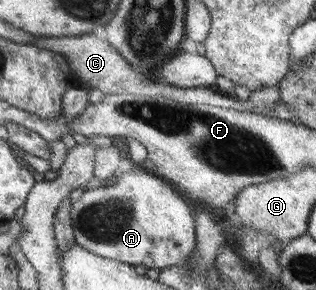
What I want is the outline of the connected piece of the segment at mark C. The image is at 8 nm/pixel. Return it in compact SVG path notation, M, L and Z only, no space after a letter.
M93 33L69 37L40 36L36 39L35 45L38 48L50 50L54 54L61 54L70 65L71 72L82 84L86 84L92 89L98 89L106 95L130 93L138 96L162 96L181 103L207 104L210 106L238 109L239 111L252 110L254 112L254 109L256 109L256 112L260 114L266 114L268 109L272 109L276 105L276 102L280 101L280 85L256 90L251 92L248 100L238 101L232 95L222 95L219 91L214 92L206 87L178 88L170 84L160 83L157 80L146 81L132 64L128 64L128 60L122 58L122 54L112 44L97 38Z

